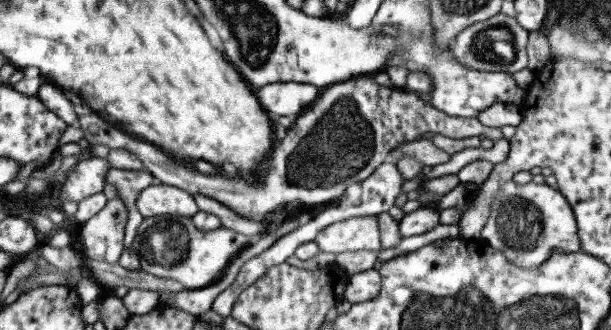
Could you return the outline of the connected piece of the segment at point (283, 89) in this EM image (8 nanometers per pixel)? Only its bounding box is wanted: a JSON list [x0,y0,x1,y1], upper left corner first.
[255,83,321,119]

